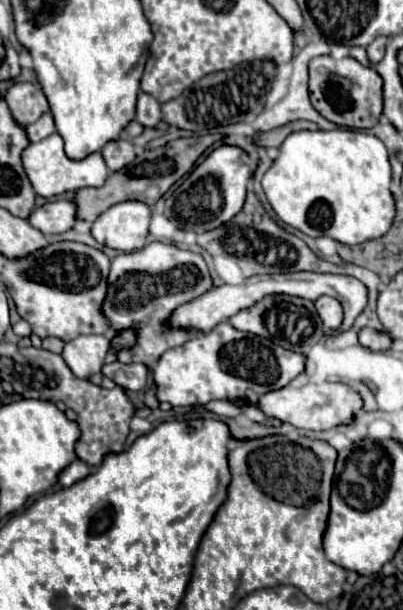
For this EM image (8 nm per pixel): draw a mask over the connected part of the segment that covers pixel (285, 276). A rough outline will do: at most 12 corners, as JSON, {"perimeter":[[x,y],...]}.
{"perimeter":[[331,273],[255,275],[179,305],[171,329],[211,331],[265,295],[339,299],[351,329],[367,305],[361,281]]}

